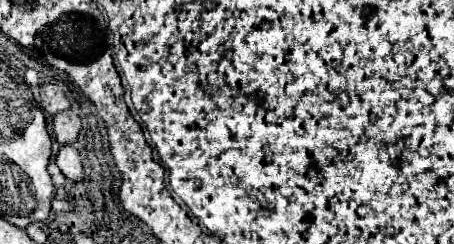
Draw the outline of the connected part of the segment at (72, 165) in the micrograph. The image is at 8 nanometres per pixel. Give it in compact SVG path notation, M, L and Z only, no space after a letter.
M60 146L58 152L54 154L54 162L66 178L70 178L74 182L84 178L80 156L78 156L78 150L74 146Z

